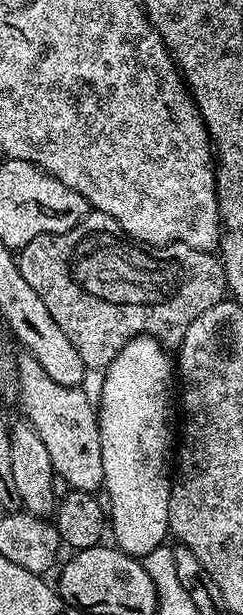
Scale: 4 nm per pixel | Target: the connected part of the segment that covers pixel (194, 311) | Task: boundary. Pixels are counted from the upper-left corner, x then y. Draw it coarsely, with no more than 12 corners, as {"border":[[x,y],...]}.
{"border":[[91,210],[17,252],[91,370],[178,346],[227,292],[215,252]]}

